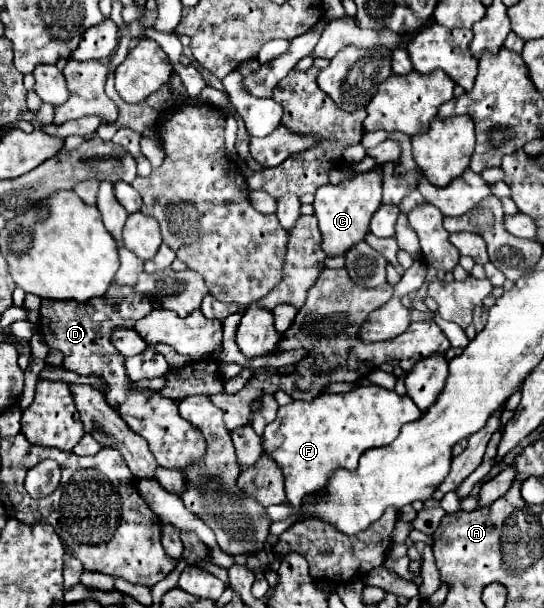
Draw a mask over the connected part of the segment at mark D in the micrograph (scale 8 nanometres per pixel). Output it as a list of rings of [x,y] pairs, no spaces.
[[[112,283],[104,297],[104,305],[102,299],[90,299],[86,303],[42,301],[40,323],[36,323],[36,329],[40,329],[48,347],[56,347],[64,353],[64,369],[78,375],[98,375],[108,383],[108,405],[120,413],[134,433],[148,441],[158,465],[184,471],[190,463],[204,457],[204,437],[178,415],[178,403],[174,399],[164,399],[158,391],[132,391],[132,381],[124,371],[124,357],[110,343],[110,333],[120,325],[120,319],[142,319],[148,311],[152,311],[148,297],[134,293],[132,287],[116,287],[116,283]]]

